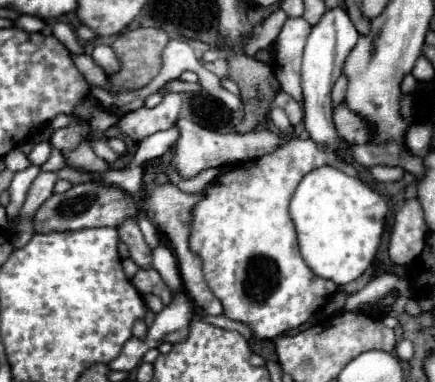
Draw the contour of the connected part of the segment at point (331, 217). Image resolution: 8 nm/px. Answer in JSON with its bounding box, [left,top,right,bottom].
[290,165,386,285]

